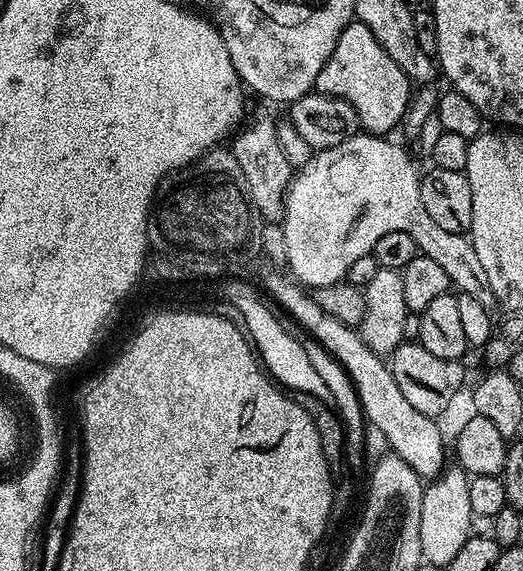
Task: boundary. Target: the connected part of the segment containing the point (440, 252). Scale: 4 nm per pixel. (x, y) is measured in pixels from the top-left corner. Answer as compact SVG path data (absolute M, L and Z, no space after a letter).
M358 134L339 142L339 146L314 151L310 161L296 169L285 191L285 215L280 226L287 242L285 264L304 287L340 283L358 258L372 253L383 234L402 232L415 238L420 255L439 262L460 293L479 298L490 310L497 303L470 237L443 230L432 220L427 206L423 206L421 176L412 158L384 135Z

